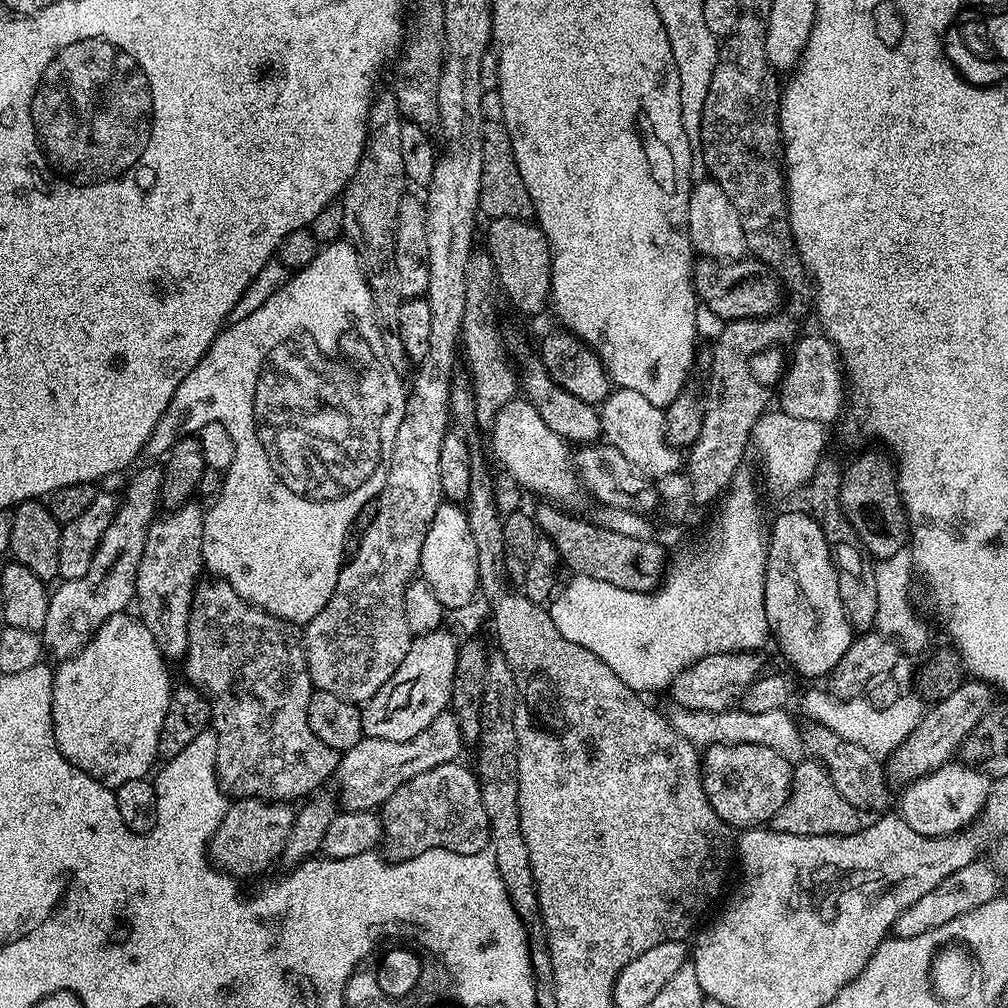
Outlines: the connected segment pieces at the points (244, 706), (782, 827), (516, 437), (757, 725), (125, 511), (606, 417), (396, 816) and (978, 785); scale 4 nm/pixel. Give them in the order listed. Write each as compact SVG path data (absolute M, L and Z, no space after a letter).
M219 578L201 579L192 595L192 609L188 619L188 654L183 664L184 672L188 675L185 676L187 683L191 684L193 688L197 688L201 694L208 698L210 714L212 715L210 728L211 731L216 733L216 781L220 783L220 789L229 797L252 796L256 800L296 802L301 798L311 797L319 789L316 788L319 784L324 784L327 780L329 783L335 777L336 768L340 764L341 753L336 752L330 746L326 746L326 742L322 742L316 737L314 730L310 730L308 707L314 689L308 673L306 654L304 653L304 638L301 629L292 621L272 616L268 612L263 612L262 609L254 607L247 600L243 600L225 580Z
M804 758L795 765L794 787L786 798L782 810L772 815L770 827L782 834L799 836L845 836L854 834L862 826L861 813L842 794L826 769L814 759Z
M526 398L506 402L490 425L492 452L496 460L528 492L537 492L545 501L560 506L572 506L582 496L582 485L574 463L574 452L542 418Z
M673 707L671 711L670 719L674 730L678 730L678 734L682 734L700 750L709 748L711 744L757 744L782 754L789 762L799 761L806 752L801 729L796 729L795 722L787 716L784 708L770 710L766 714L750 714L743 710L695 712L677 707Z
M144 468L132 476L132 481L124 488L124 496L119 497L114 522L106 526L98 550L90 562L90 570L82 578L65 580L51 589L46 610L46 622L42 629L43 647L57 656L57 661L68 659L114 614L125 611L133 603L136 595L138 562L142 562L142 550L146 550L146 534L158 515L161 469Z
M629 388L609 391L604 403L599 405L600 430L603 439L614 445L632 465L649 481L666 478L666 474L681 471L681 449L673 448L664 433L664 413L656 405L646 402L642 394Z
M453 762L434 766L434 770L426 770L426 774L418 774L394 790L392 797L378 812L380 823L383 824L382 848L387 859L393 862L409 860L430 846L447 846L449 850L465 854L478 854L489 847L488 819L486 806L482 806L480 781L476 779L476 773L471 767L463 768L462 765L463 763Z
M949 762L903 789L899 811L911 828L927 836L950 836L968 827L984 809L992 780L963 762Z

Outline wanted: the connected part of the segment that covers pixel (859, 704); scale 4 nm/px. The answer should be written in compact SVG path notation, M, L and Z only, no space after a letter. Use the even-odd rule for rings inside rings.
M816 688L808 691L800 702L803 714L809 721L834 730L840 738L861 746L862 749L878 757L891 755L905 738L918 726L924 713L924 702L914 694L902 694L893 705L887 708L876 708L862 696L842 699L827 689Z

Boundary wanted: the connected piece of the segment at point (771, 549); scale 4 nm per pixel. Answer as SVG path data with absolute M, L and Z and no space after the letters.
M804 510L784 512L773 522L770 539L766 544L764 570L764 605L774 644L776 642L784 651L785 658L792 663L793 673L827 677L834 670L834 666L838 666L842 654L846 654L846 650L852 645L854 630L848 625L848 619L842 610L842 598L838 598L838 574L834 570L822 526L814 522L811 514Z

